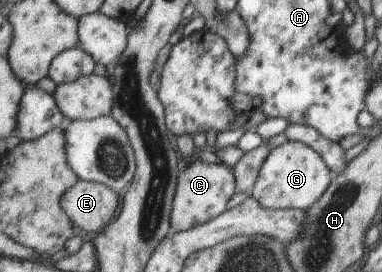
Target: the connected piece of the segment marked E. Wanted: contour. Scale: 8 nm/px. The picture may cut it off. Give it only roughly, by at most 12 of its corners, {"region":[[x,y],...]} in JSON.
{"region":[[78,180],[62,209],[85,237],[116,215],[109,186]]}

